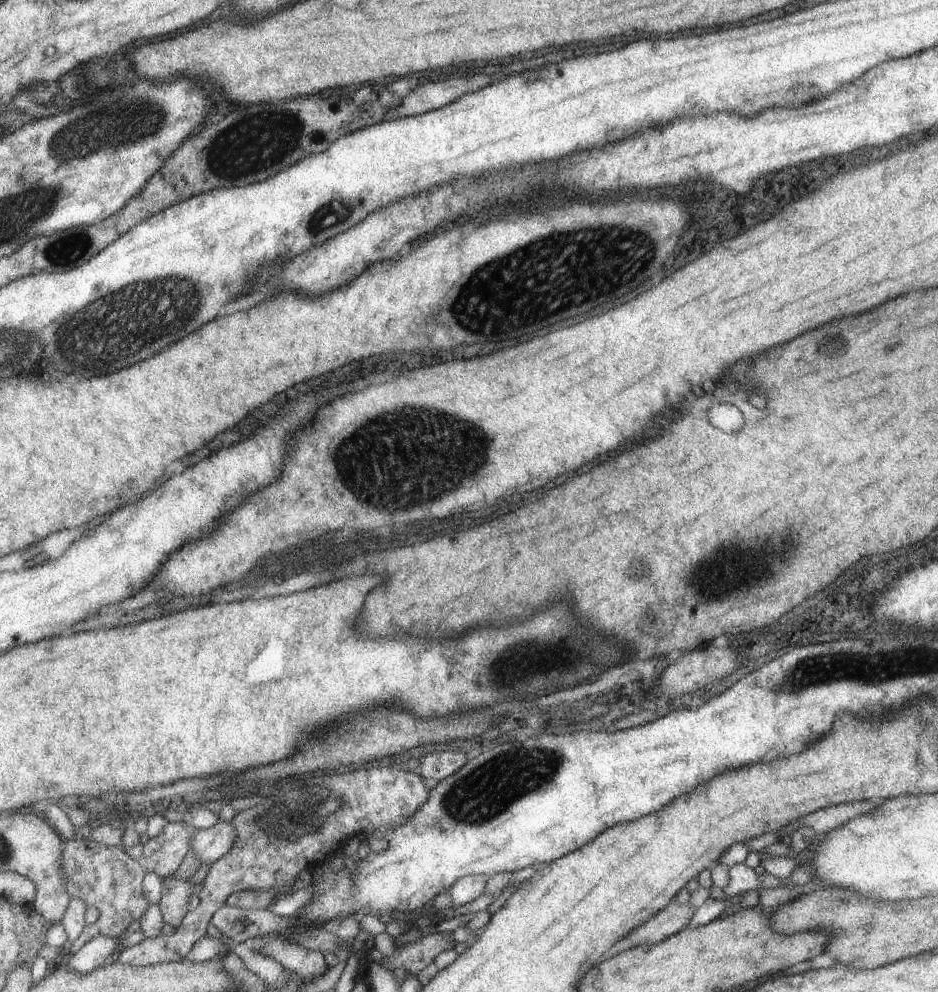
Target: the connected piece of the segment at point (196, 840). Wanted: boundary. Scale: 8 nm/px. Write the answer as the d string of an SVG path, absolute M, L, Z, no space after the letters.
M219 820L209 828L195 830L190 838L190 849L202 862L213 862L233 846L235 839L234 826Z

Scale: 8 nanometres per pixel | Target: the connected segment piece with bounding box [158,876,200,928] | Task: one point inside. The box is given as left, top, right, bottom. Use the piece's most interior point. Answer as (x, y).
(174, 897)

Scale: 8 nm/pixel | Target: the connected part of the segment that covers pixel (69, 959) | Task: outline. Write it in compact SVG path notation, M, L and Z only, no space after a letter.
M98 934L84 943L77 952L60 960L75 972L91 972L94 968L103 966L104 959L119 948L119 939Z

